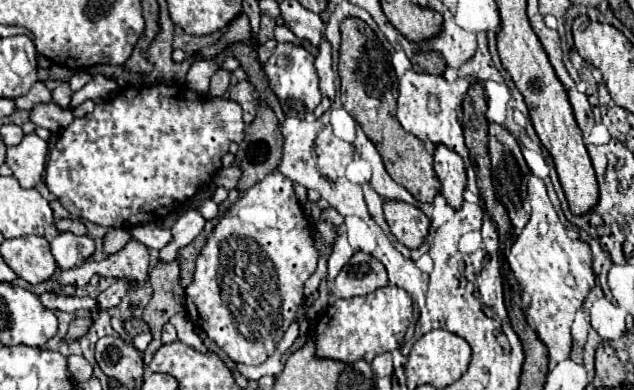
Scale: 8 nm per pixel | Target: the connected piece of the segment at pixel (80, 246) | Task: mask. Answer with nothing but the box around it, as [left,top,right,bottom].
[50,233,94,269]

